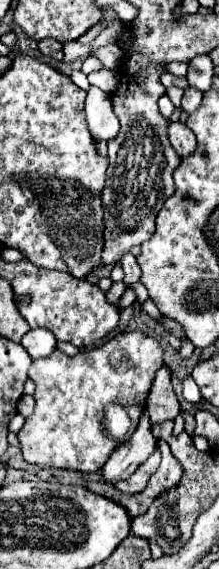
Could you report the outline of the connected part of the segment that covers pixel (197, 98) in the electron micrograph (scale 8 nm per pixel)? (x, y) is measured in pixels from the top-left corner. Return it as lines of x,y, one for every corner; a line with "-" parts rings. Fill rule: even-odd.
185,89
185,95
183,95
183,111
187,111
187,113
193,113
199,105
201,105
201,97
203,97
203,93
201,91
195,91
195,89

